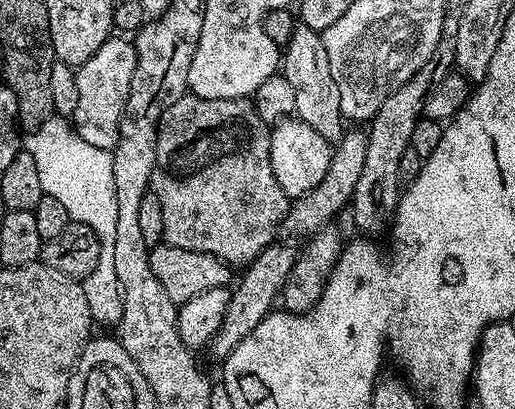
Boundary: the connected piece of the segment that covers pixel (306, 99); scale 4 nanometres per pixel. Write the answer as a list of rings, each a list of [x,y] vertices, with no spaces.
[[[303,25],[296,26],[282,51],[282,73],[294,88],[295,118],[310,125],[316,133],[322,133],[329,143],[339,143],[346,130],[346,120],[342,113],[338,85],[334,85],[334,76],[330,73],[323,34]]]

